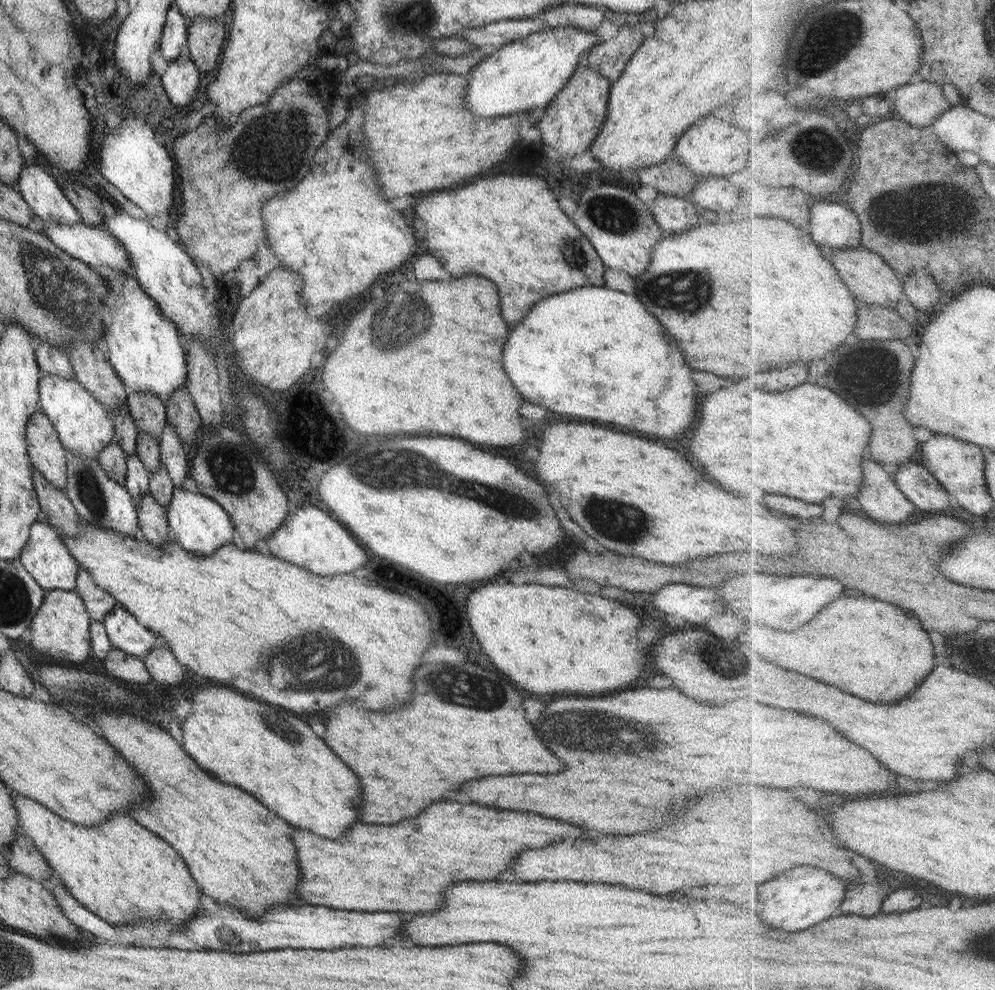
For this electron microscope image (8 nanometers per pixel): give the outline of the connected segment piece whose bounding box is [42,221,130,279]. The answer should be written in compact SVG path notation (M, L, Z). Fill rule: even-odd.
M44 222L44 235L48 236L52 242L70 254L72 258L76 258L84 262L92 270L96 271L102 278L113 277L113 274L119 274L120 271L129 272L128 252L126 248L118 242L118 239L105 228L100 226L92 227L84 223L74 223L74 225L60 225L58 223Z

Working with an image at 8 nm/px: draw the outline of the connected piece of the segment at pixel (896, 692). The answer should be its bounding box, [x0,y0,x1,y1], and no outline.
[744,598,936,704]

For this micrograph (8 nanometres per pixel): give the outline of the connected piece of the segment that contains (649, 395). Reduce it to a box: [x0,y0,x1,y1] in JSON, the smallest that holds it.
[502,288,696,438]

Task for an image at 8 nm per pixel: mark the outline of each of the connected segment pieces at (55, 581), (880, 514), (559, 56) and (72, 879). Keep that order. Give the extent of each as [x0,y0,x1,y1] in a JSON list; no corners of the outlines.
[[18,519,81,592],[857,456,918,523],[464,26,600,118],[12,792,202,927]]

